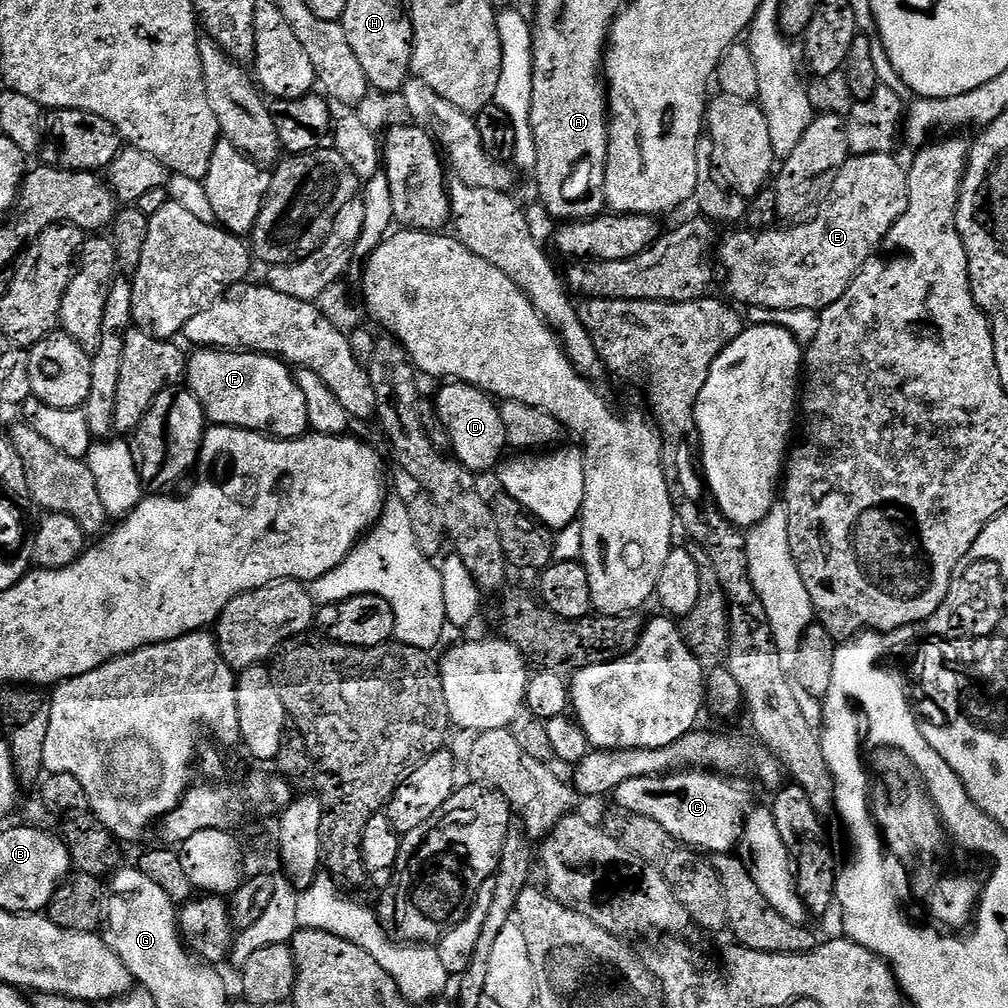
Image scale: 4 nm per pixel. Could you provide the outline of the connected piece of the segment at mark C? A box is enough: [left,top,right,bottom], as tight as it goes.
[614,770,753,854]

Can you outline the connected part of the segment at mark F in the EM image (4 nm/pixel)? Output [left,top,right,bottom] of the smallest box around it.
[186,348,309,438]

